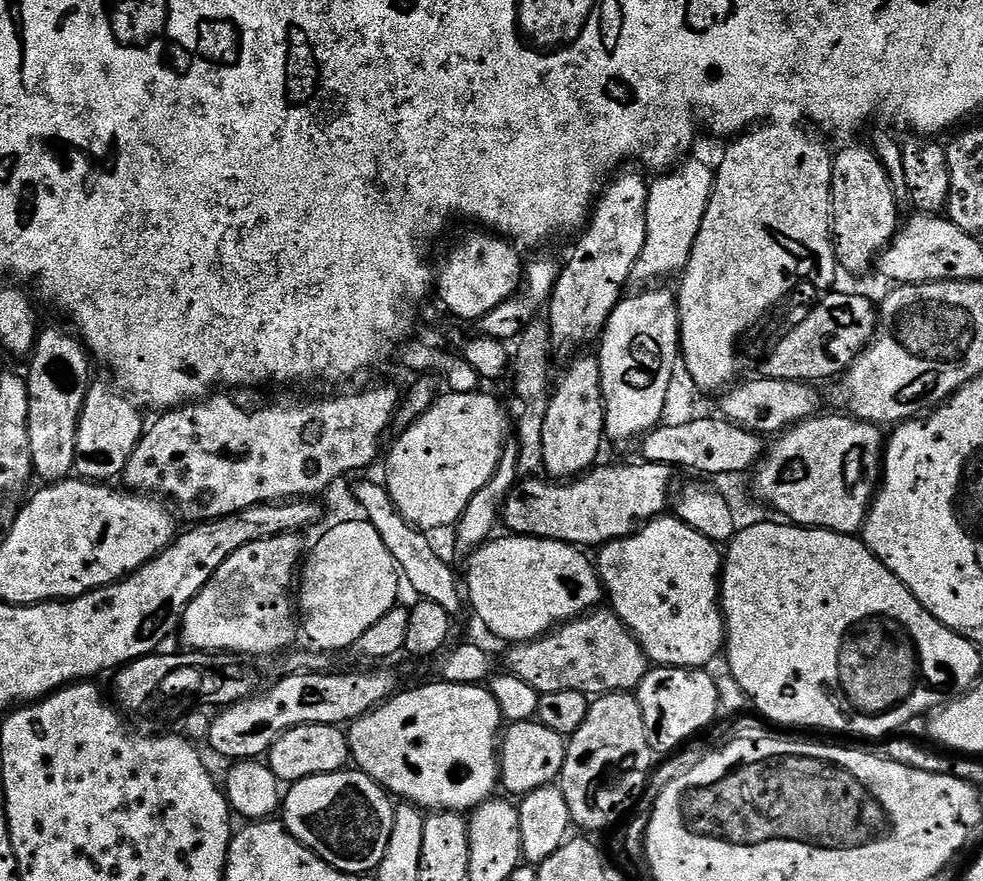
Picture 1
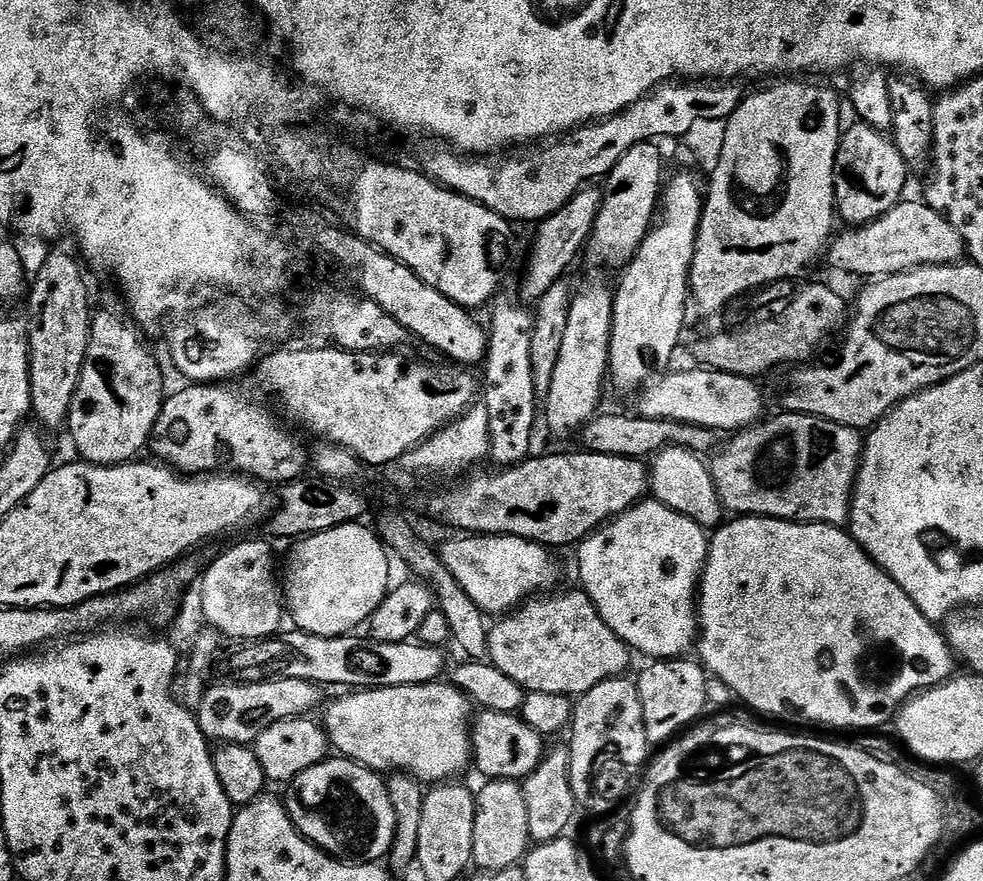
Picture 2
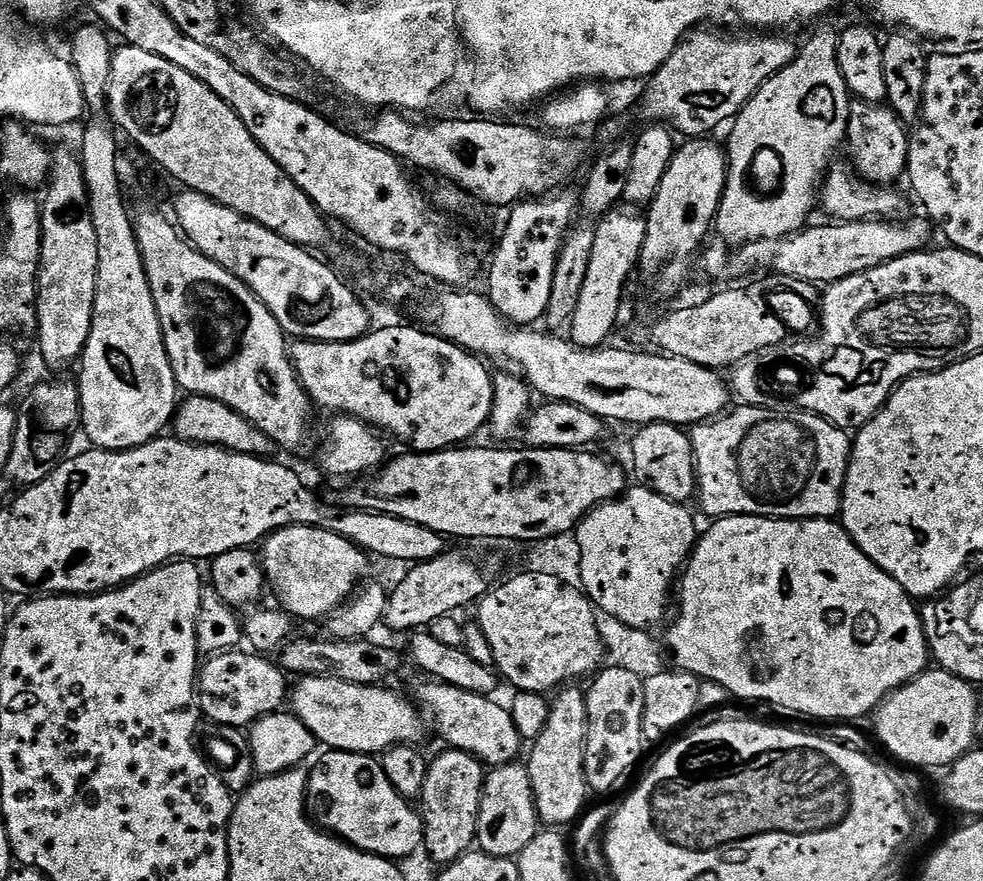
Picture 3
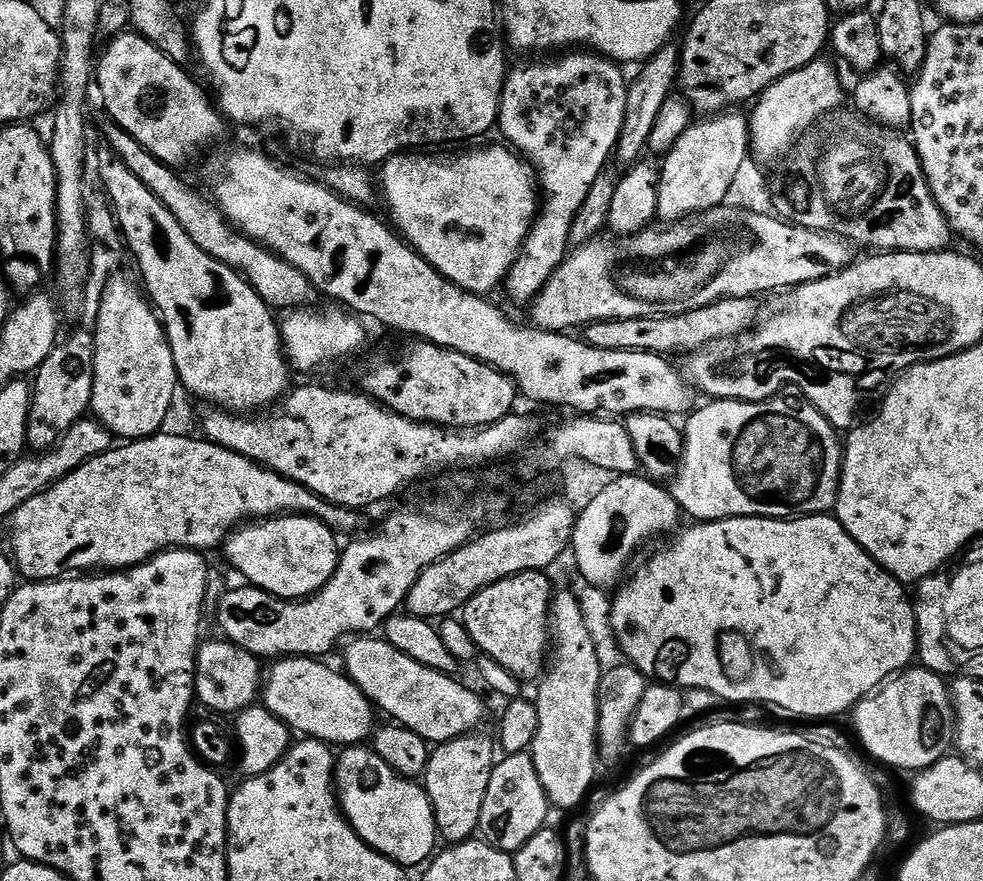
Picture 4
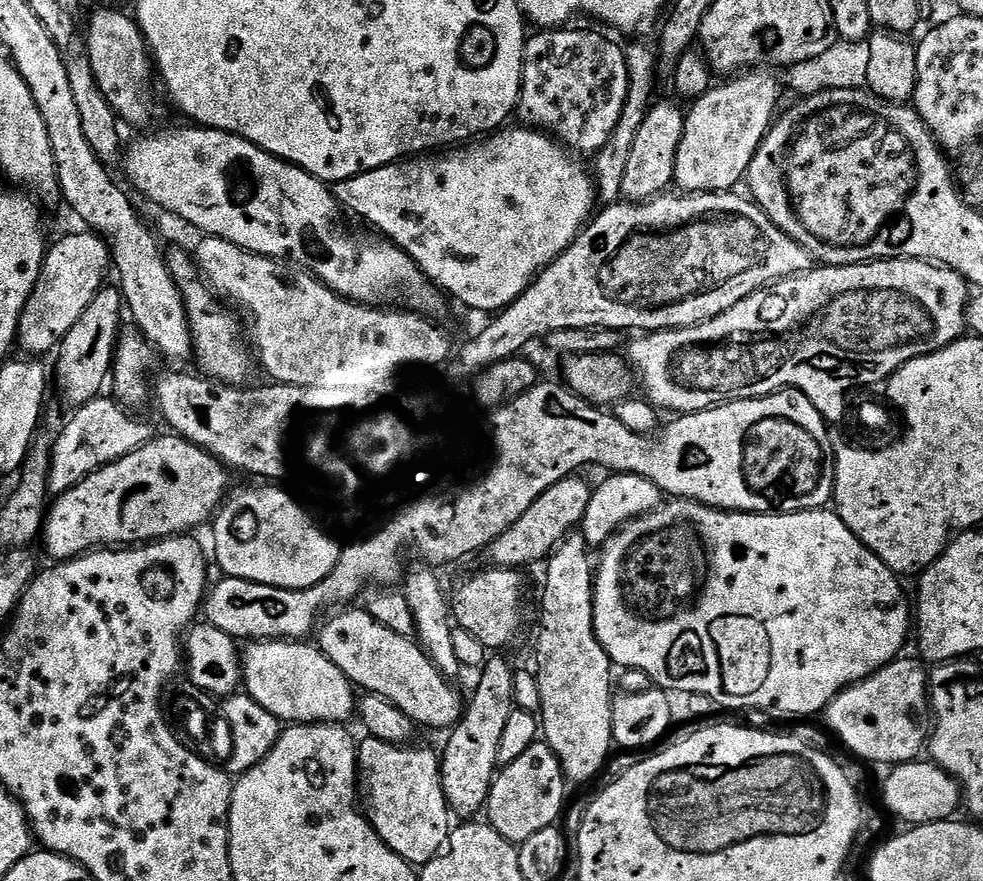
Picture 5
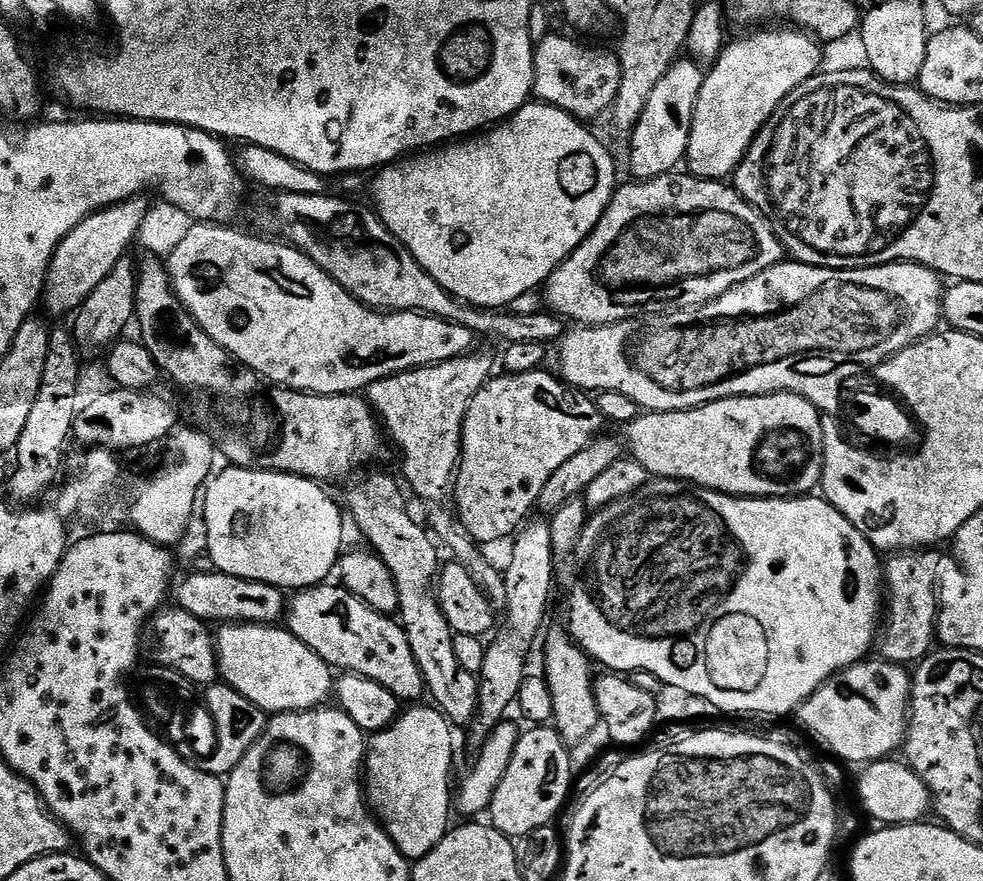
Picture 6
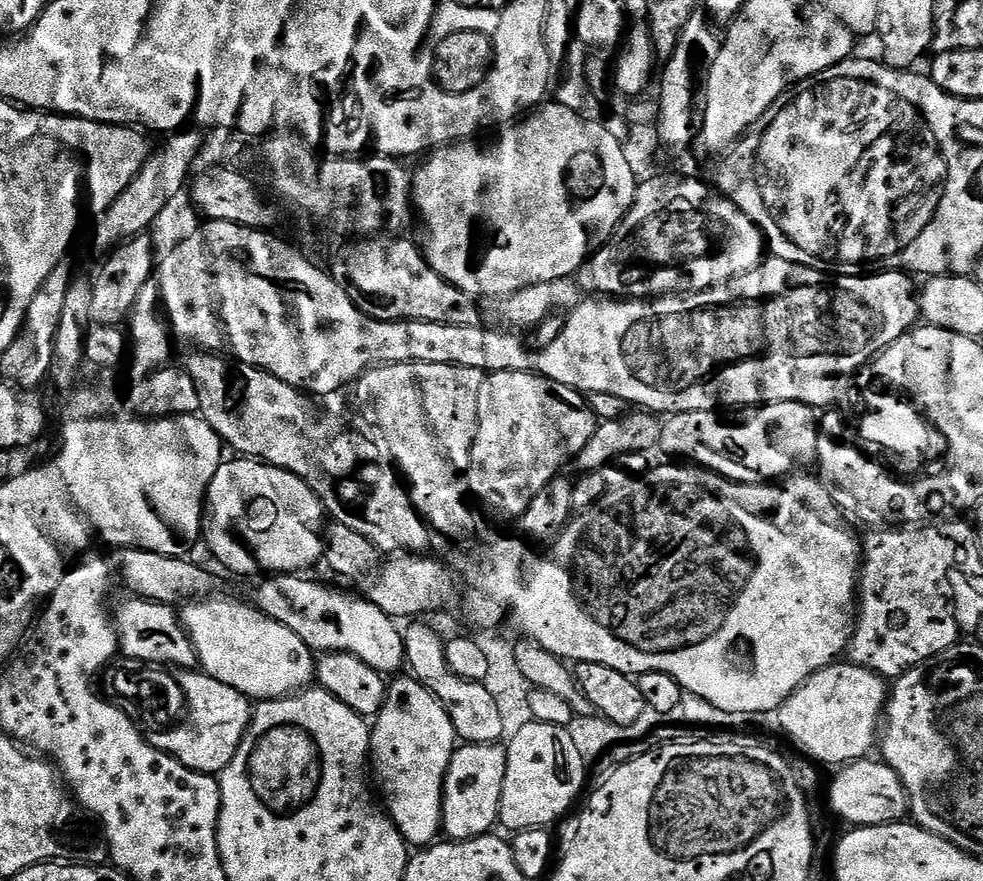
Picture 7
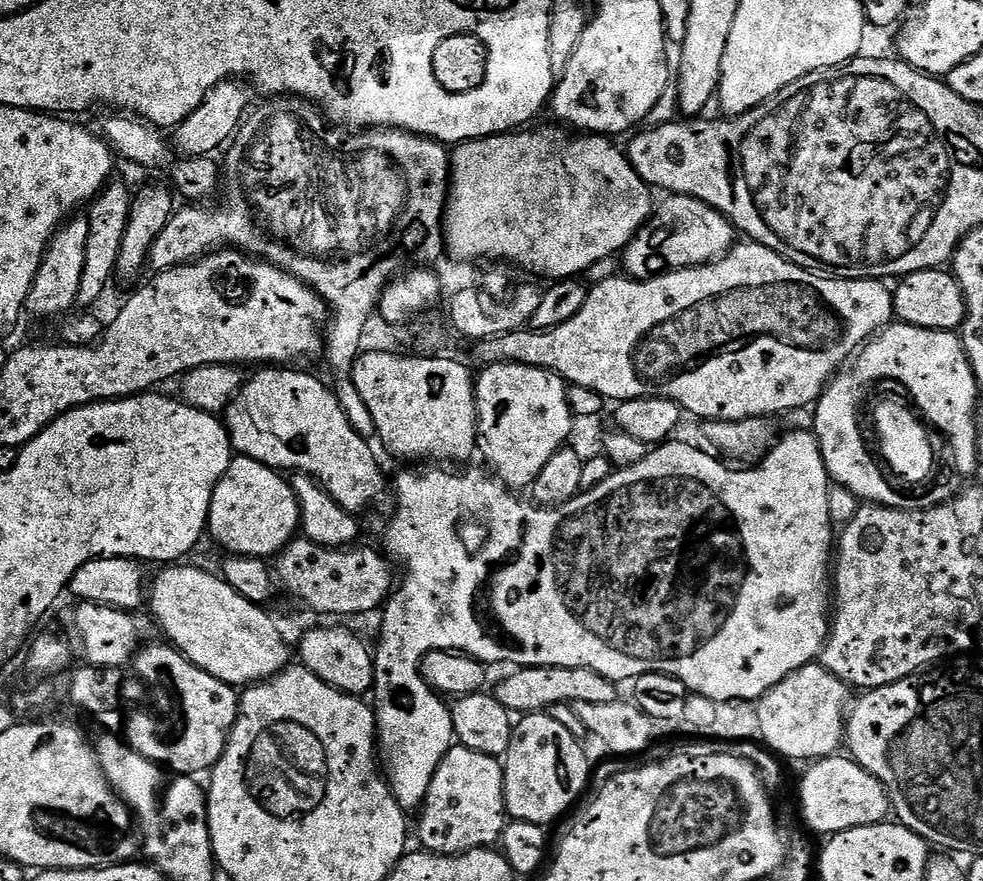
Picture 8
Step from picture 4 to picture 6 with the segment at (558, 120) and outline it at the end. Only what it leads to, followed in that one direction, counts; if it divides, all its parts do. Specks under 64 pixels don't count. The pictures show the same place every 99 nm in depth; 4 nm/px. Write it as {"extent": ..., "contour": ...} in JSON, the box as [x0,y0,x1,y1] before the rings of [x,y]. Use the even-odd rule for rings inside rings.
{"extent":[532,34,622,122],"contour":[[[549,34],[543,41],[535,45],[536,57],[534,58],[534,82],[532,91],[535,99],[541,104],[549,104],[558,110],[566,110],[577,120],[592,122],[595,116],[600,116],[611,109],[616,101],[618,86],[622,78],[620,58],[615,51],[607,52],[604,48],[591,48],[588,44],[579,44],[568,36],[555,36]]]}

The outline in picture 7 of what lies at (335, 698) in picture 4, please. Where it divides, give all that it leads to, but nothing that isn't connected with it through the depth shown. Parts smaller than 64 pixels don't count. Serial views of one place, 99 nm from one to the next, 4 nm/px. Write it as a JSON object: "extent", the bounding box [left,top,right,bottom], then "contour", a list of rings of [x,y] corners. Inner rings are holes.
{"extent":[182,598,317,702],"contour":[[[200,598],[182,608],[182,623],[196,648],[199,667],[207,674],[234,686],[253,702],[278,700],[311,685],[316,675],[317,657],[312,649],[282,622],[274,622],[251,603]]]}

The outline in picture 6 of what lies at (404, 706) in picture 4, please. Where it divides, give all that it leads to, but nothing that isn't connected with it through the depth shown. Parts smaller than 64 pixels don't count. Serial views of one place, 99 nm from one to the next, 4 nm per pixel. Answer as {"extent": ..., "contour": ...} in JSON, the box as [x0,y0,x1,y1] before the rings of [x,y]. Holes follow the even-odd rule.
{"extent":[287,582,426,702],"contour":[[[325,582],[315,588],[301,588],[293,595],[296,596],[293,600],[291,597],[287,601],[288,631],[310,646],[310,650],[333,669],[362,674],[378,682],[378,686],[386,686],[386,690],[401,702],[419,701],[416,699],[426,692],[424,679],[422,670],[418,670],[418,662],[414,662],[414,650],[410,650],[410,642],[406,642],[403,628],[391,615],[376,612],[353,592],[333,584]]]}

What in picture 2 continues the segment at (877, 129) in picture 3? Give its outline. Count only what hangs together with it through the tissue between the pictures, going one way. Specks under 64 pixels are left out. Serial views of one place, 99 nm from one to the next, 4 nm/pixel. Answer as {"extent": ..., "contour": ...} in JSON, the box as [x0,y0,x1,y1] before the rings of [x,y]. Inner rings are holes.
{"extent":[836,122,910,225],"contour":[[[863,122],[853,123],[853,128],[843,133],[836,155],[836,210],[845,225],[871,224],[905,195],[910,169],[898,154],[896,144],[885,133],[874,130]]]}

